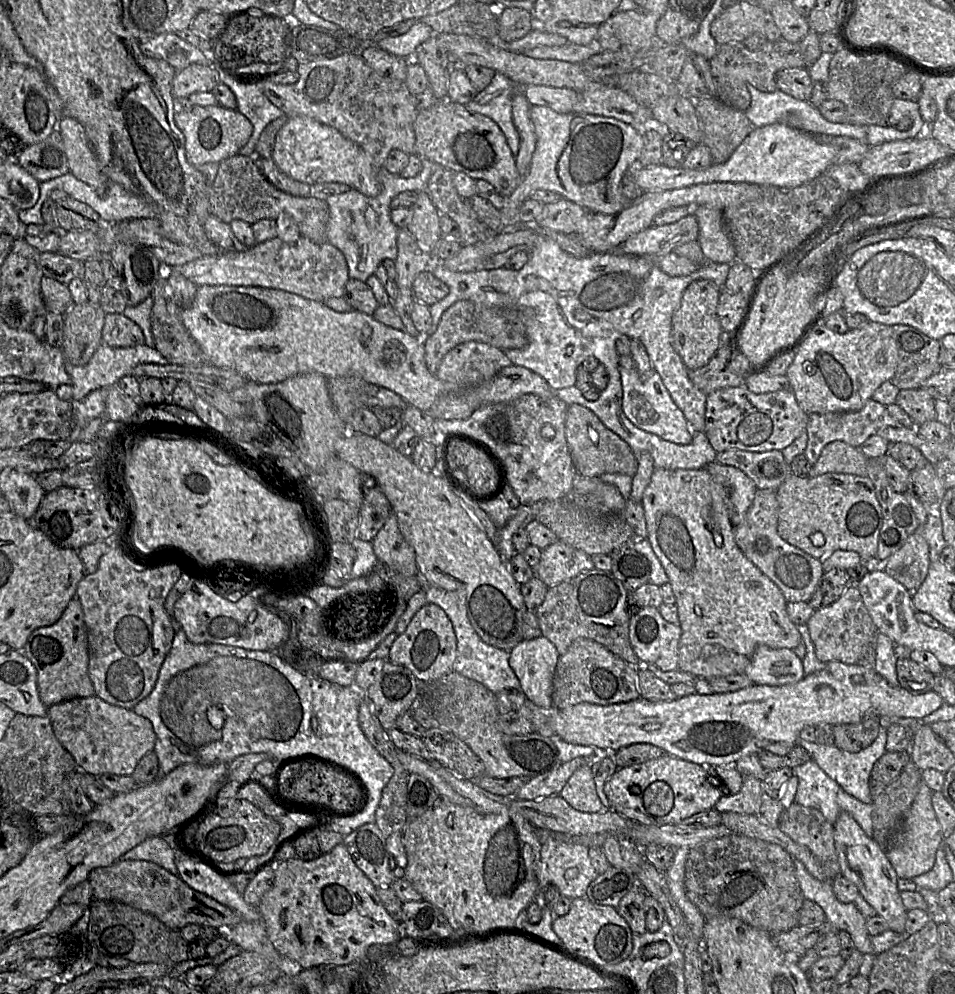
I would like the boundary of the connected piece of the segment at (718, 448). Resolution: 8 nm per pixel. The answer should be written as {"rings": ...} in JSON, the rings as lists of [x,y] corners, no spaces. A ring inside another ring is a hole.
{"rings":[[[741,384],[737,387],[721,388],[707,395],[704,433],[717,453],[729,449],[750,452],[782,450],[806,429],[807,420],[808,414],[800,408],[791,390],[755,394],[748,390],[744,384]]]}

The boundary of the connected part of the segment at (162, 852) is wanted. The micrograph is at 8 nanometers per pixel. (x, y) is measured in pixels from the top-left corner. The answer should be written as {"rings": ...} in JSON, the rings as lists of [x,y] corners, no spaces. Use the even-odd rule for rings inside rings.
{"rings":[[[164,836],[149,837],[118,860],[144,860],[153,862],[173,875],[178,875],[174,862],[174,849]]]}

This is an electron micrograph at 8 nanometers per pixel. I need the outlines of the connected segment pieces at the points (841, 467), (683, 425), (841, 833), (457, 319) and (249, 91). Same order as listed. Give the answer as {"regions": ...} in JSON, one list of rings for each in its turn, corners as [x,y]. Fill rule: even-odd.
{"regions":[[[[836,440],[828,443],[821,451],[818,460],[812,465],[808,477],[824,473],[846,473],[866,476],[868,458],[860,448]]],[[[621,366],[619,371],[623,387],[622,410],[636,427],[676,444],[692,441],[693,430],[657,372],[640,373],[636,369]]],[[[841,812],[833,826],[841,875],[856,885],[860,895],[875,909],[877,915],[886,921],[889,930],[907,936],[905,935],[907,909],[897,887],[899,878],[886,856],[886,851],[873,838],[868,837],[847,812]]],[[[460,300],[444,311],[436,331],[424,335],[425,361],[428,370],[435,374],[442,358],[455,346],[476,341],[507,350],[524,347],[527,342],[523,313],[512,307],[485,307],[470,300]]],[[[220,68],[219,80],[233,92],[237,101],[236,109],[247,117],[253,126],[249,140],[238,154],[254,157],[255,147],[263,129],[284,113],[270,102],[257,83],[241,83],[231,75],[231,72]]]]}

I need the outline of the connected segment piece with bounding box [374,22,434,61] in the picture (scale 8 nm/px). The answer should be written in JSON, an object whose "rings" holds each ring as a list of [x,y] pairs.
{"rings":[[[417,22],[401,35],[387,37],[379,40],[374,45],[393,55],[413,60],[416,48],[434,35],[433,29],[422,22]]]}

